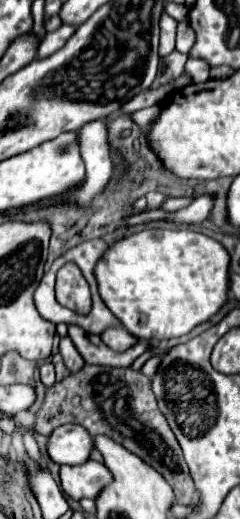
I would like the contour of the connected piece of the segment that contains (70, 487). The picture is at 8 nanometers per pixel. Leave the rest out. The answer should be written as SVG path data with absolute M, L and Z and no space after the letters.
M90 459L82 465L62 465L60 481L62 489L74 501L80 501L84 497L96 499L100 491L112 483L112 473L104 463Z

